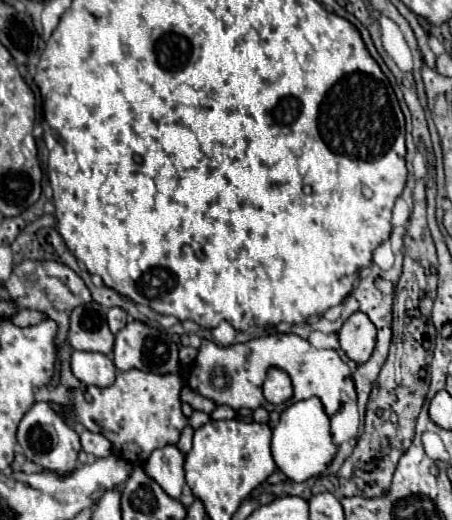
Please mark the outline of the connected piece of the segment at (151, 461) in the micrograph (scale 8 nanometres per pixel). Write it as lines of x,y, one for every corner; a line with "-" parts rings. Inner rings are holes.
169,445
169,447
161,447
161,449
153,451
151,457
147,459
147,463
143,465
143,469
153,481
157,481
161,485
161,489
169,497
179,499
181,489
185,485
183,461
185,461
183,453
175,445

